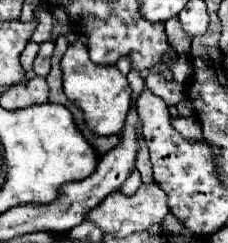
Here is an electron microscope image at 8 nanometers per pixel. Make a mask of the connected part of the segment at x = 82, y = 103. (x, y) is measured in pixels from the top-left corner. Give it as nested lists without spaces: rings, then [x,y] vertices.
[[[78,36],[76,42],[68,46],[62,58],[62,76],[64,76],[64,92],[78,108],[84,110],[88,128],[100,136],[120,134],[124,126],[124,118],[130,110],[132,88],[126,76],[116,66],[104,68],[104,66],[94,66],[90,62],[88,48],[84,48],[84,36]]]

